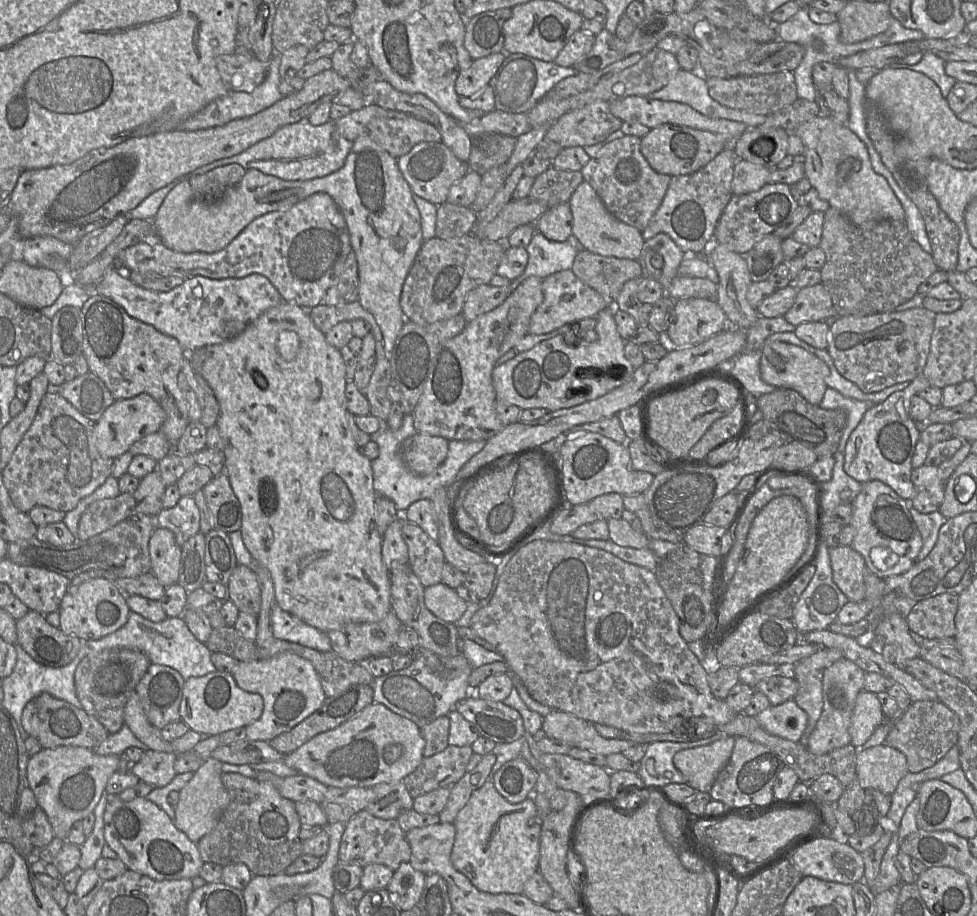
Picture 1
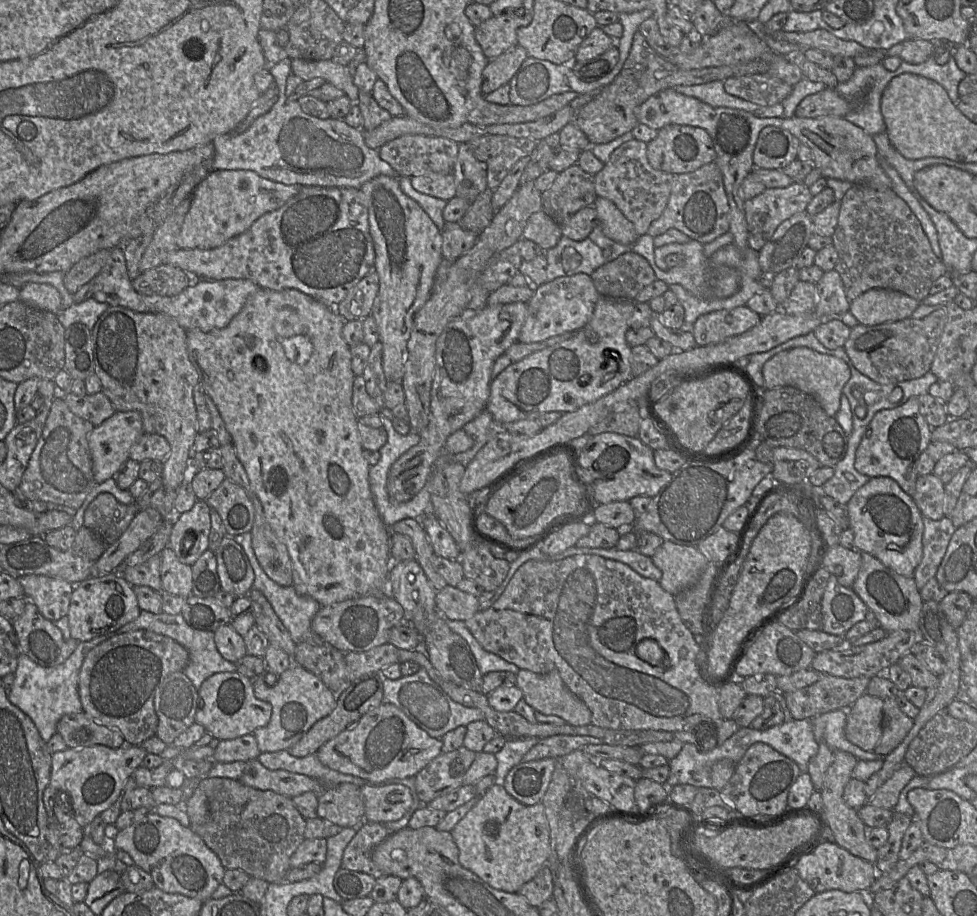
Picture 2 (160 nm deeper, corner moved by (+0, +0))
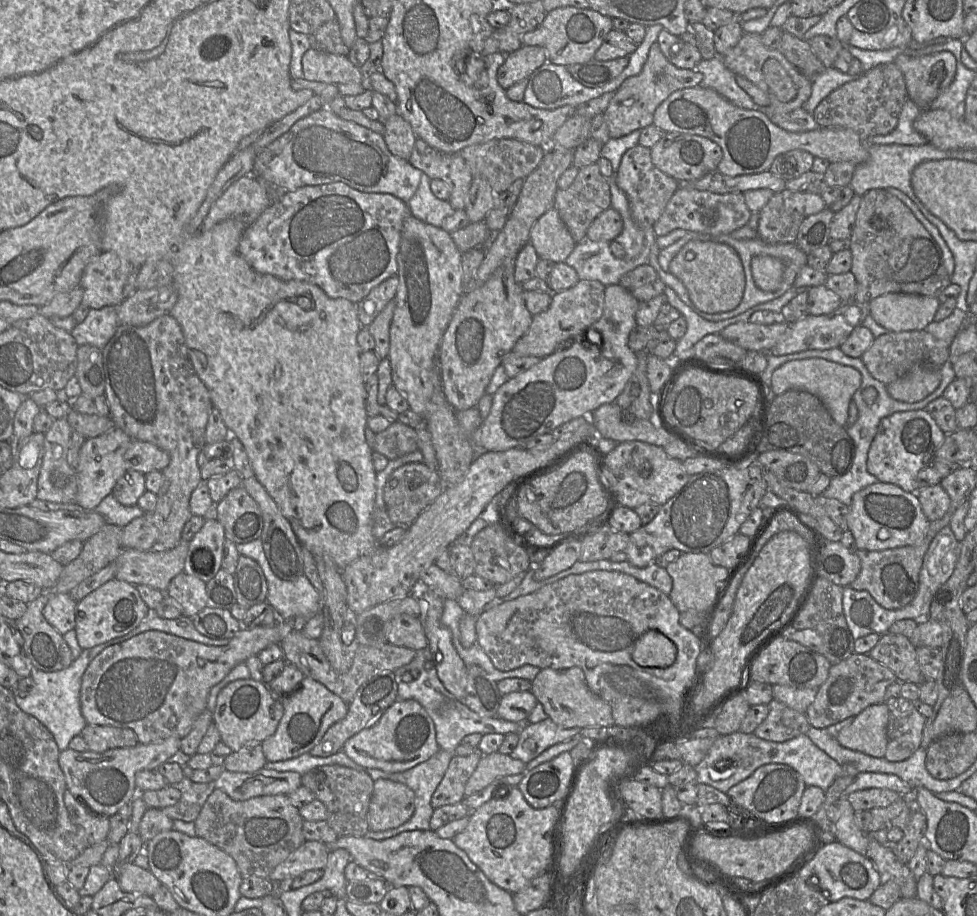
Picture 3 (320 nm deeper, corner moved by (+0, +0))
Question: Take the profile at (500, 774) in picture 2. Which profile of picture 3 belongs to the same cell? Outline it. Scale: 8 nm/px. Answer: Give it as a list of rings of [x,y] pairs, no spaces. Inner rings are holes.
[[[550,717],[535,724],[526,723],[525,728],[519,734],[517,746],[509,756],[526,764],[549,747],[578,735],[580,729],[578,727],[563,728]]]

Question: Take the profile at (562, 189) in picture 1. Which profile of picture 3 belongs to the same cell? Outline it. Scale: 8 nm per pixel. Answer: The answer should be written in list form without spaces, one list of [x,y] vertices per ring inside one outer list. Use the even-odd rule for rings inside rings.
[[[597,163],[580,168],[575,180],[568,188],[558,189],[553,206],[576,243],[587,239],[587,230],[593,220],[610,207],[610,182],[601,174]]]

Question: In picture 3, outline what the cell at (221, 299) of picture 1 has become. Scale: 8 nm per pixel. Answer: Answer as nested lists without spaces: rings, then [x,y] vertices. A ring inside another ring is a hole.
[[[101,251],[86,265],[79,286],[83,290],[82,303],[90,309],[101,309],[106,306],[116,306],[123,302],[123,289],[127,277],[132,270],[131,263],[113,251]]]

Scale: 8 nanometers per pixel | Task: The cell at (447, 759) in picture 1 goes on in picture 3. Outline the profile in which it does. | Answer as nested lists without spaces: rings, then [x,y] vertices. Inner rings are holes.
[[[482,753],[466,756],[454,756],[448,768],[432,795],[431,806],[435,810],[445,805],[460,803],[465,797],[464,790],[467,781],[475,771]]]

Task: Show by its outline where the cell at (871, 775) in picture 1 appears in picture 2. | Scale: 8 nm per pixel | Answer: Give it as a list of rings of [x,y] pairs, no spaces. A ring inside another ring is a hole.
[[[904,761],[893,775],[877,789],[873,797],[869,798],[869,803],[880,808],[893,810],[901,790],[915,775],[915,770]]]

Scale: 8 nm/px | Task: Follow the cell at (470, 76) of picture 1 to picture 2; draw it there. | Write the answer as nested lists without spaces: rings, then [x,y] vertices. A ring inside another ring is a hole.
[[[516,45],[500,56],[489,60],[482,72],[483,95],[508,84],[527,57],[526,50]]]

